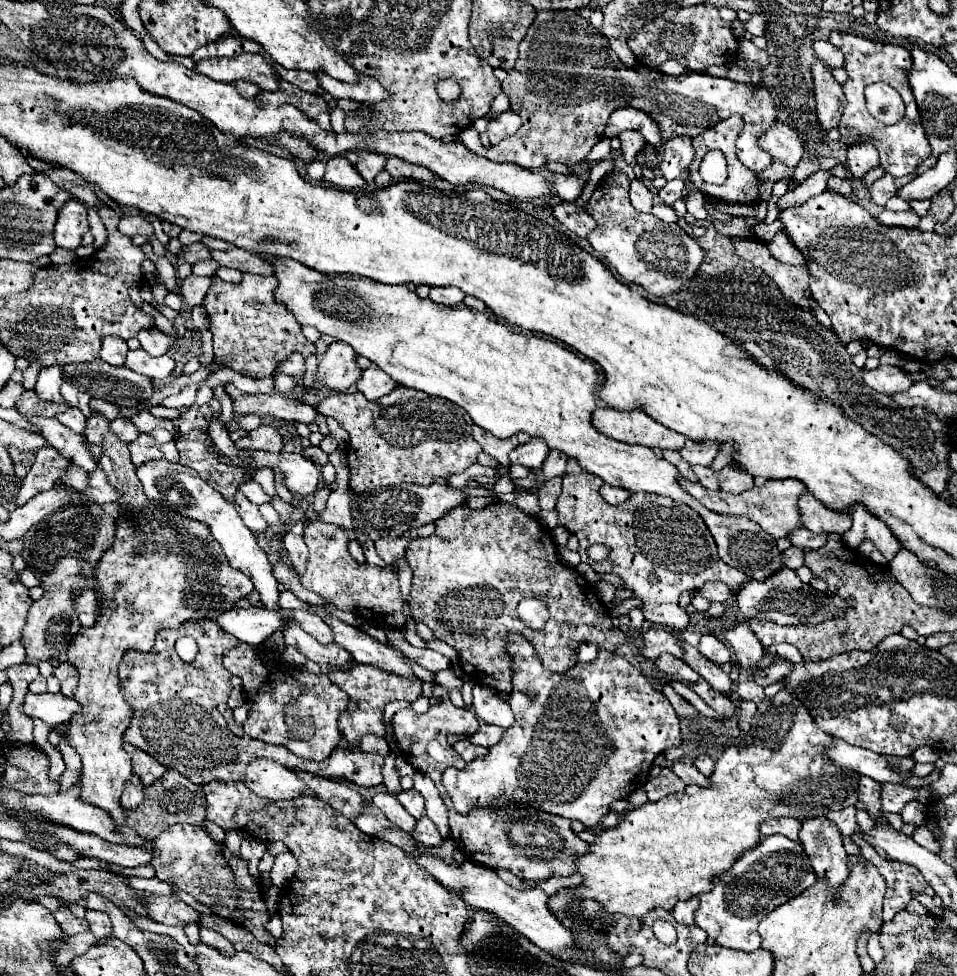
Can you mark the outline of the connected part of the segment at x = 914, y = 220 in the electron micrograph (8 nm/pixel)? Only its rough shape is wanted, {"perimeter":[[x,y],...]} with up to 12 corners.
{"perimeter":[[882,211],[878,221],[894,227],[918,227],[920,217],[910,211]]}

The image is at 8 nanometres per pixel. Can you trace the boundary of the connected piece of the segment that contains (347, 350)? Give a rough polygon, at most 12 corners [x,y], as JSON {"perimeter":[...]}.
{"perimeter":[[334,341],[314,375],[316,387],[350,389],[362,369],[348,343]]}

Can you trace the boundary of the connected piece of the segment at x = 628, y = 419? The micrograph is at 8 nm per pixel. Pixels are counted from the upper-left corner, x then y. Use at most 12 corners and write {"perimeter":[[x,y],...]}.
{"perimeter":[[598,407],[592,425],[610,439],[680,451],[686,437],[644,411]]}

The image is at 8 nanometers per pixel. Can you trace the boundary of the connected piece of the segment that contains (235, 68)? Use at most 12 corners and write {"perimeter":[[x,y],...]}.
{"perimeter":[[262,55],[202,59],[194,69],[212,81],[244,79],[276,91],[280,79]]}

